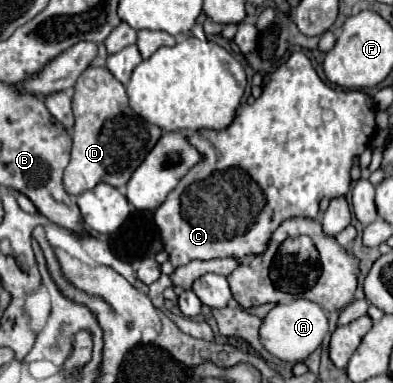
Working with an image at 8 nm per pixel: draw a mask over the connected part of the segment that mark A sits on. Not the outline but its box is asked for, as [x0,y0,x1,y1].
[260,299,328,363]

